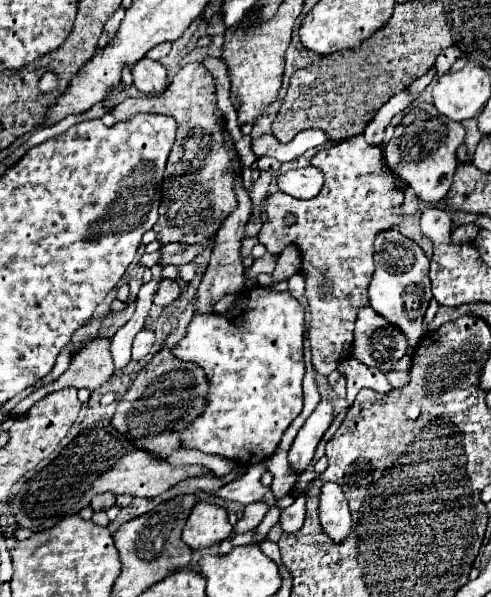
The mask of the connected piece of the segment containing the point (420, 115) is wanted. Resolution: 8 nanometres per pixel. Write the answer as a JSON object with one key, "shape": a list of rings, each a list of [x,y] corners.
{"shape":[[[415,103],[411,111],[395,127],[393,139],[385,147],[385,161],[389,169],[397,177],[401,177],[423,203],[435,205],[447,195],[451,187],[457,169],[455,151],[457,145],[461,145],[463,141],[465,127],[461,123],[437,113],[435,105],[431,103]]]}

